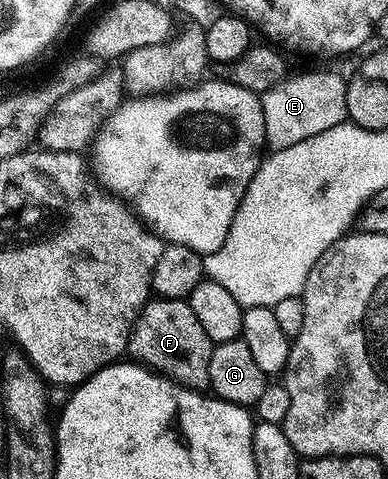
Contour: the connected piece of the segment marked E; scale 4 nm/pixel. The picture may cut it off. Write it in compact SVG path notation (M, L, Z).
M298 73L295 77L284 76L269 90L263 92L260 100L264 111L266 145L271 150L293 147L303 139L312 139L312 135L320 135L320 131L328 131L328 127L336 127L340 122L347 120L346 82L347 78L338 73Z

